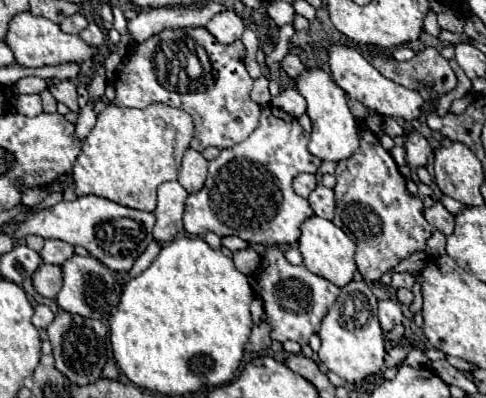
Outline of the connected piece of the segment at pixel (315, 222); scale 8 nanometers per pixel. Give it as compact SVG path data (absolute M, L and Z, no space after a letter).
M311 216L309 220L305 220L305 224L301 228L299 250L303 254L303 264L313 274L333 282L339 288L347 286L353 280L353 274L357 270L357 264L355 264L355 244L331 220L325 220L325 218L319 218L319 216Z

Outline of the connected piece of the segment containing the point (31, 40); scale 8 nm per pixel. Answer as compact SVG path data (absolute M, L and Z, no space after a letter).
M21 12L21 14L17 14L17 16L11 20L11 24L9 24L9 34L7 34L5 42L7 42L9 48L13 50L17 64L29 66L29 68L61 66L61 64L67 64L67 62L83 64L85 60L93 60L95 56L99 56L99 48L97 48L97 46L91 46L91 44L83 42L81 36L63 32L63 30L61 30L57 24L53 24L51 20L33 16L31 12Z

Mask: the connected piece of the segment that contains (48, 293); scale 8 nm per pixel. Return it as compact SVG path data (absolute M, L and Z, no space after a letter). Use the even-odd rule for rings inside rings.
M41 264L33 274L35 290L45 298L55 298L61 290L61 268L53 264Z

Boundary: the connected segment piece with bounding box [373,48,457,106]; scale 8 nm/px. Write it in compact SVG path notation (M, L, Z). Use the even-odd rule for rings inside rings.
M425 48L423 52L415 54L407 62L397 62L393 58L379 58L377 56L377 58L373 58L373 66L385 78L389 78L389 80L393 80L393 82L397 82L405 88L419 90L429 106L433 102L429 102L427 92L419 88L419 82L425 82L425 84L433 86L433 90L439 96L451 92L457 86L457 78L453 74L449 62L439 54L437 48Z

